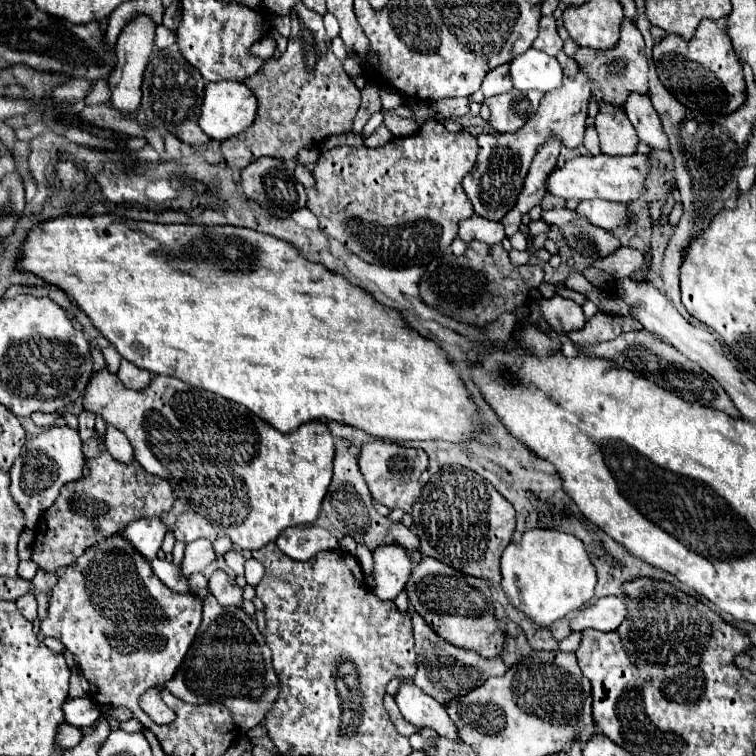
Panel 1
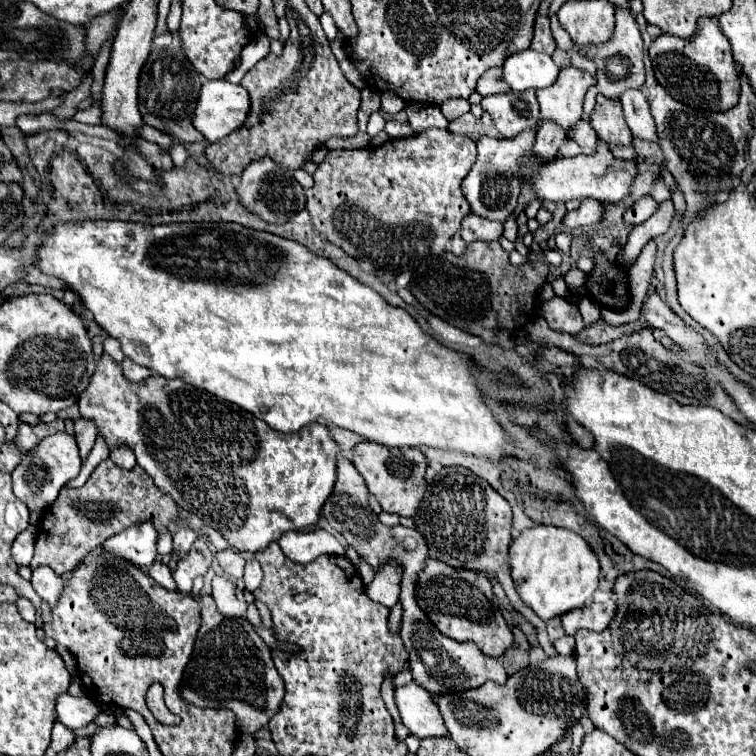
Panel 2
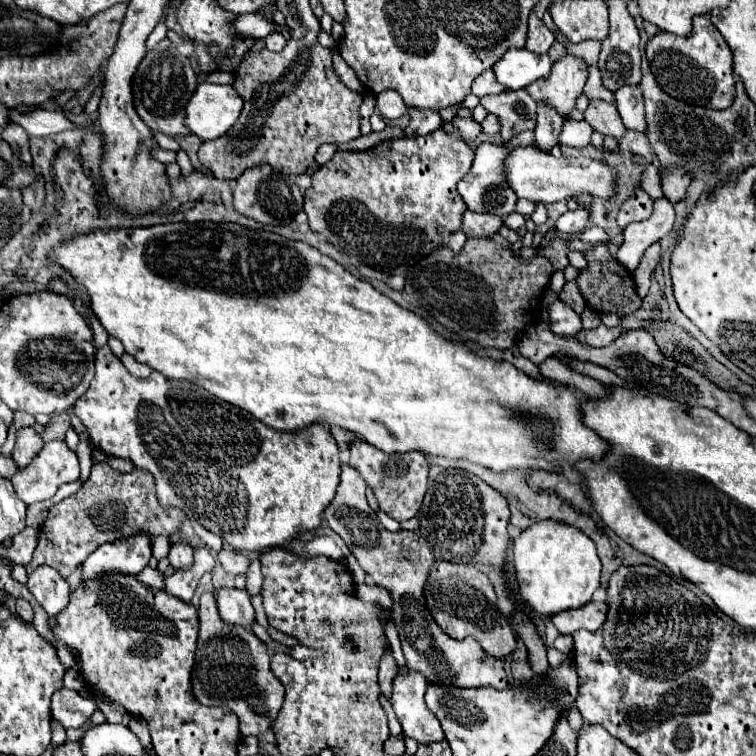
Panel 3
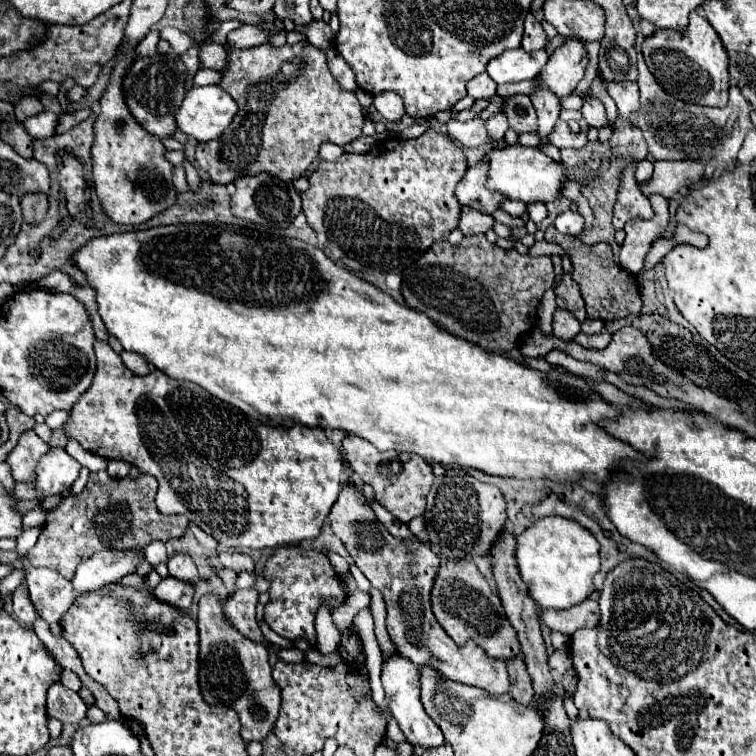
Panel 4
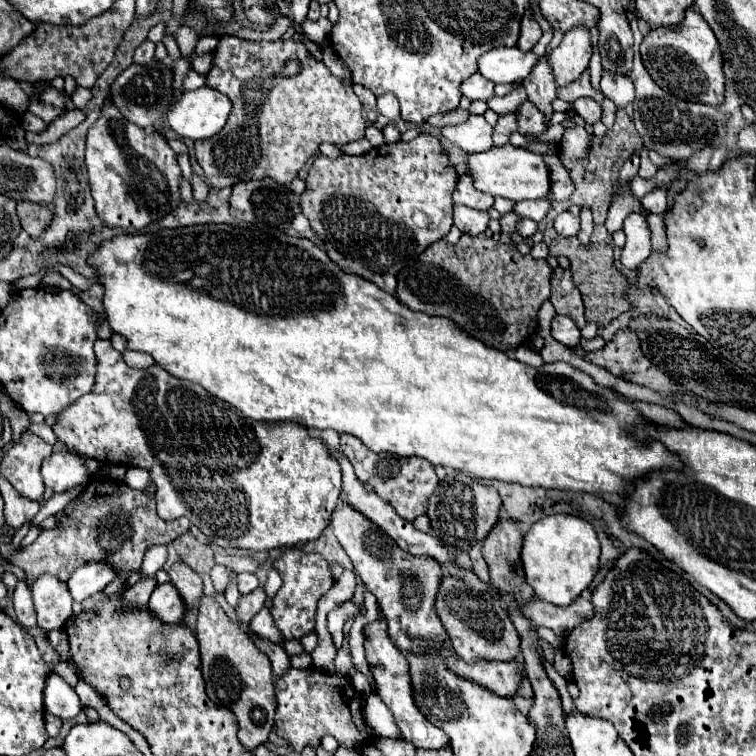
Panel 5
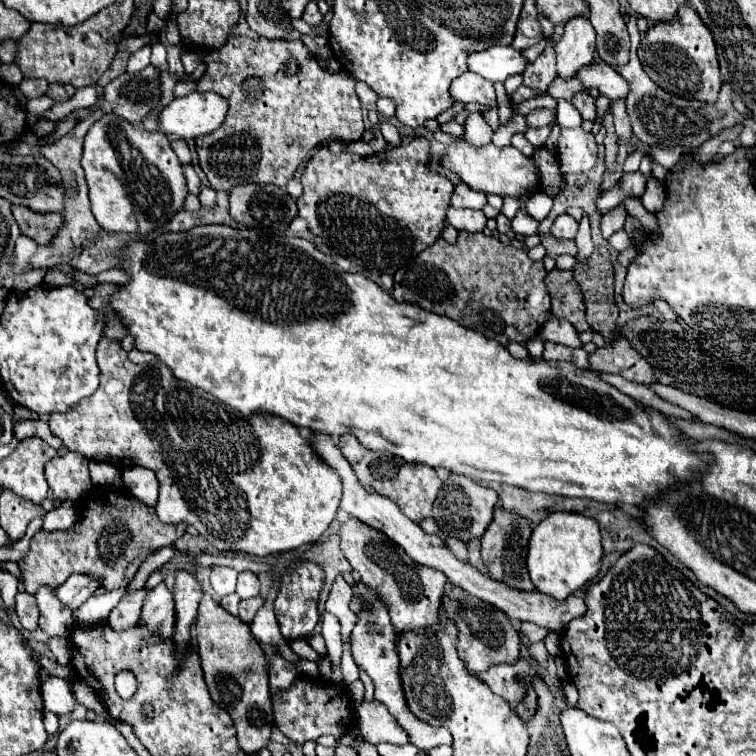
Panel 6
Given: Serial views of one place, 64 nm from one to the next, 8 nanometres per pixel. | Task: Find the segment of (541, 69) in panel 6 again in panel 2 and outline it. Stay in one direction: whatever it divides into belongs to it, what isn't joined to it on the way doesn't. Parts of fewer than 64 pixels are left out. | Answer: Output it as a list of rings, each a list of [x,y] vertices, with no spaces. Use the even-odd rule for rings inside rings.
[[[546,122],[546,126],[538,130],[538,138],[534,144],[534,156],[538,158],[538,162],[544,164],[544,162],[554,160],[564,140],[566,140],[566,134],[562,134],[562,130],[554,126],[554,122]]]

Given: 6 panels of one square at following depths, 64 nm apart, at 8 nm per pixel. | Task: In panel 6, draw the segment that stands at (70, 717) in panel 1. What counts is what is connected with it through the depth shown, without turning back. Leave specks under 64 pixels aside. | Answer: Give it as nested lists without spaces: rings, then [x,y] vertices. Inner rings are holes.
[[[48,676],[48,680],[44,682],[42,700],[44,700],[44,708],[58,716],[70,714],[76,708],[76,698],[70,692],[68,682],[56,676]]]

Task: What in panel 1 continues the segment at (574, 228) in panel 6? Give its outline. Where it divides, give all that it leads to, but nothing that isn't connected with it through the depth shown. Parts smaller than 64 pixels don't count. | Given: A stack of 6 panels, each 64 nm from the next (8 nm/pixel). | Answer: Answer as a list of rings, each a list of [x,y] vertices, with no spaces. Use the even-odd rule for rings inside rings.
[[[582,200],[578,204],[578,212],[596,226],[602,226],[606,230],[620,228],[622,224],[626,224],[628,216],[628,208],[624,204],[608,200]]]

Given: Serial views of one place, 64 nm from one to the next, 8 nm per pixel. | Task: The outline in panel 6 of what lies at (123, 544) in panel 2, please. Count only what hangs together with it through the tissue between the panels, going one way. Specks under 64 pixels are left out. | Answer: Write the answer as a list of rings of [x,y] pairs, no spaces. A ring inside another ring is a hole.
[[[72,574],[60,588],[56,588],[56,594],[62,602],[66,602],[72,610],[80,608],[96,590],[100,588],[100,580],[92,578],[88,574]]]

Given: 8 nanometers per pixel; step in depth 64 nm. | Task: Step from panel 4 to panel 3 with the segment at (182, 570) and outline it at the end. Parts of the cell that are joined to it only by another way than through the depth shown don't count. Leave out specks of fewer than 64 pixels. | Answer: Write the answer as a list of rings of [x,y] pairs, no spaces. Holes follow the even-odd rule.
[[[180,540],[180,542],[172,544],[170,554],[168,554],[168,560],[174,566],[174,570],[190,566],[190,562],[192,562],[192,546],[186,540]]]

